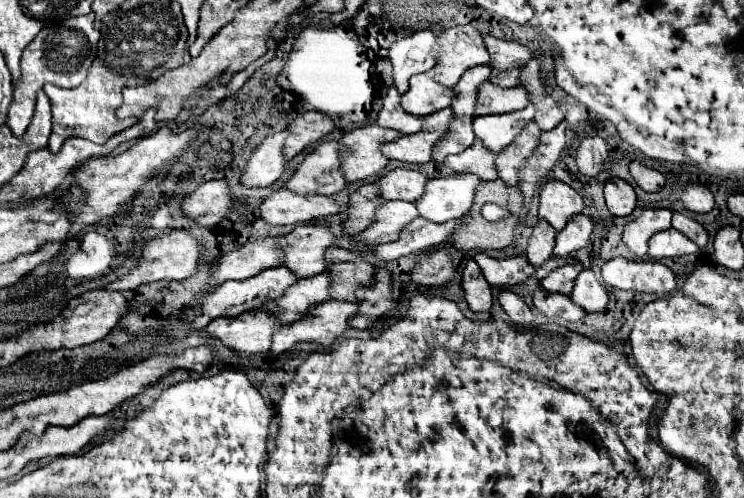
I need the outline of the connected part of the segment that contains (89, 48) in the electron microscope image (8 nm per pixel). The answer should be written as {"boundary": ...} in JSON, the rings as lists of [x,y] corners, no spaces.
{"boundary":[[[84,14],[76,18],[68,18],[58,26],[44,26],[42,32],[26,46],[20,68],[22,76],[14,84],[14,96],[12,104],[8,106],[6,124],[14,132],[14,136],[22,136],[30,124],[34,104],[36,104],[36,92],[46,84],[52,82],[60,88],[76,88],[80,86],[86,76],[88,68],[92,66],[92,60],[96,58],[96,44],[98,44],[100,32],[94,30],[94,14]]]}

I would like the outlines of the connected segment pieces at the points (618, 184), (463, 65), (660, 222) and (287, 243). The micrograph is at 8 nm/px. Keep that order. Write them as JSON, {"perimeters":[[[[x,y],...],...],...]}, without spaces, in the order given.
{"perimeters":[[[[610,178],[604,184],[604,198],[614,216],[628,216],[636,208],[636,192],[622,178]]],[[[452,26],[442,30],[438,36],[440,40],[436,40],[436,46],[440,48],[440,56],[436,56],[432,76],[438,84],[452,88],[464,70],[488,64],[490,56],[478,30],[470,26]]],[[[668,208],[644,210],[636,220],[628,222],[622,234],[622,242],[636,254],[644,256],[648,250],[648,240],[652,234],[670,228],[672,212]]],[[[298,226],[294,232],[286,234],[280,240],[280,246],[284,248],[284,264],[282,266],[292,268],[292,272],[296,272],[296,276],[300,276],[300,278],[316,276],[326,270],[324,252],[328,246],[334,246],[334,242],[336,242],[336,238],[330,232],[330,228],[326,228],[326,226]]]]}

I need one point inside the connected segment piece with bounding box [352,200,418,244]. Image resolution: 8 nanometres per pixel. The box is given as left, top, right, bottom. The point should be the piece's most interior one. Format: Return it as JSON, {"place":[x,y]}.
{"place":[393,216]}

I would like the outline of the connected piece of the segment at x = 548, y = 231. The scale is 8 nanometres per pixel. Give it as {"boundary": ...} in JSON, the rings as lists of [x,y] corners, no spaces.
{"boundary":[[[540,220],[534,226],[534,232],[532,232],[528,248],[526,248],[528,262],[532,266],[542,266],[552,256],[554,242],[556,242],[556,230],[546,220]]]}

